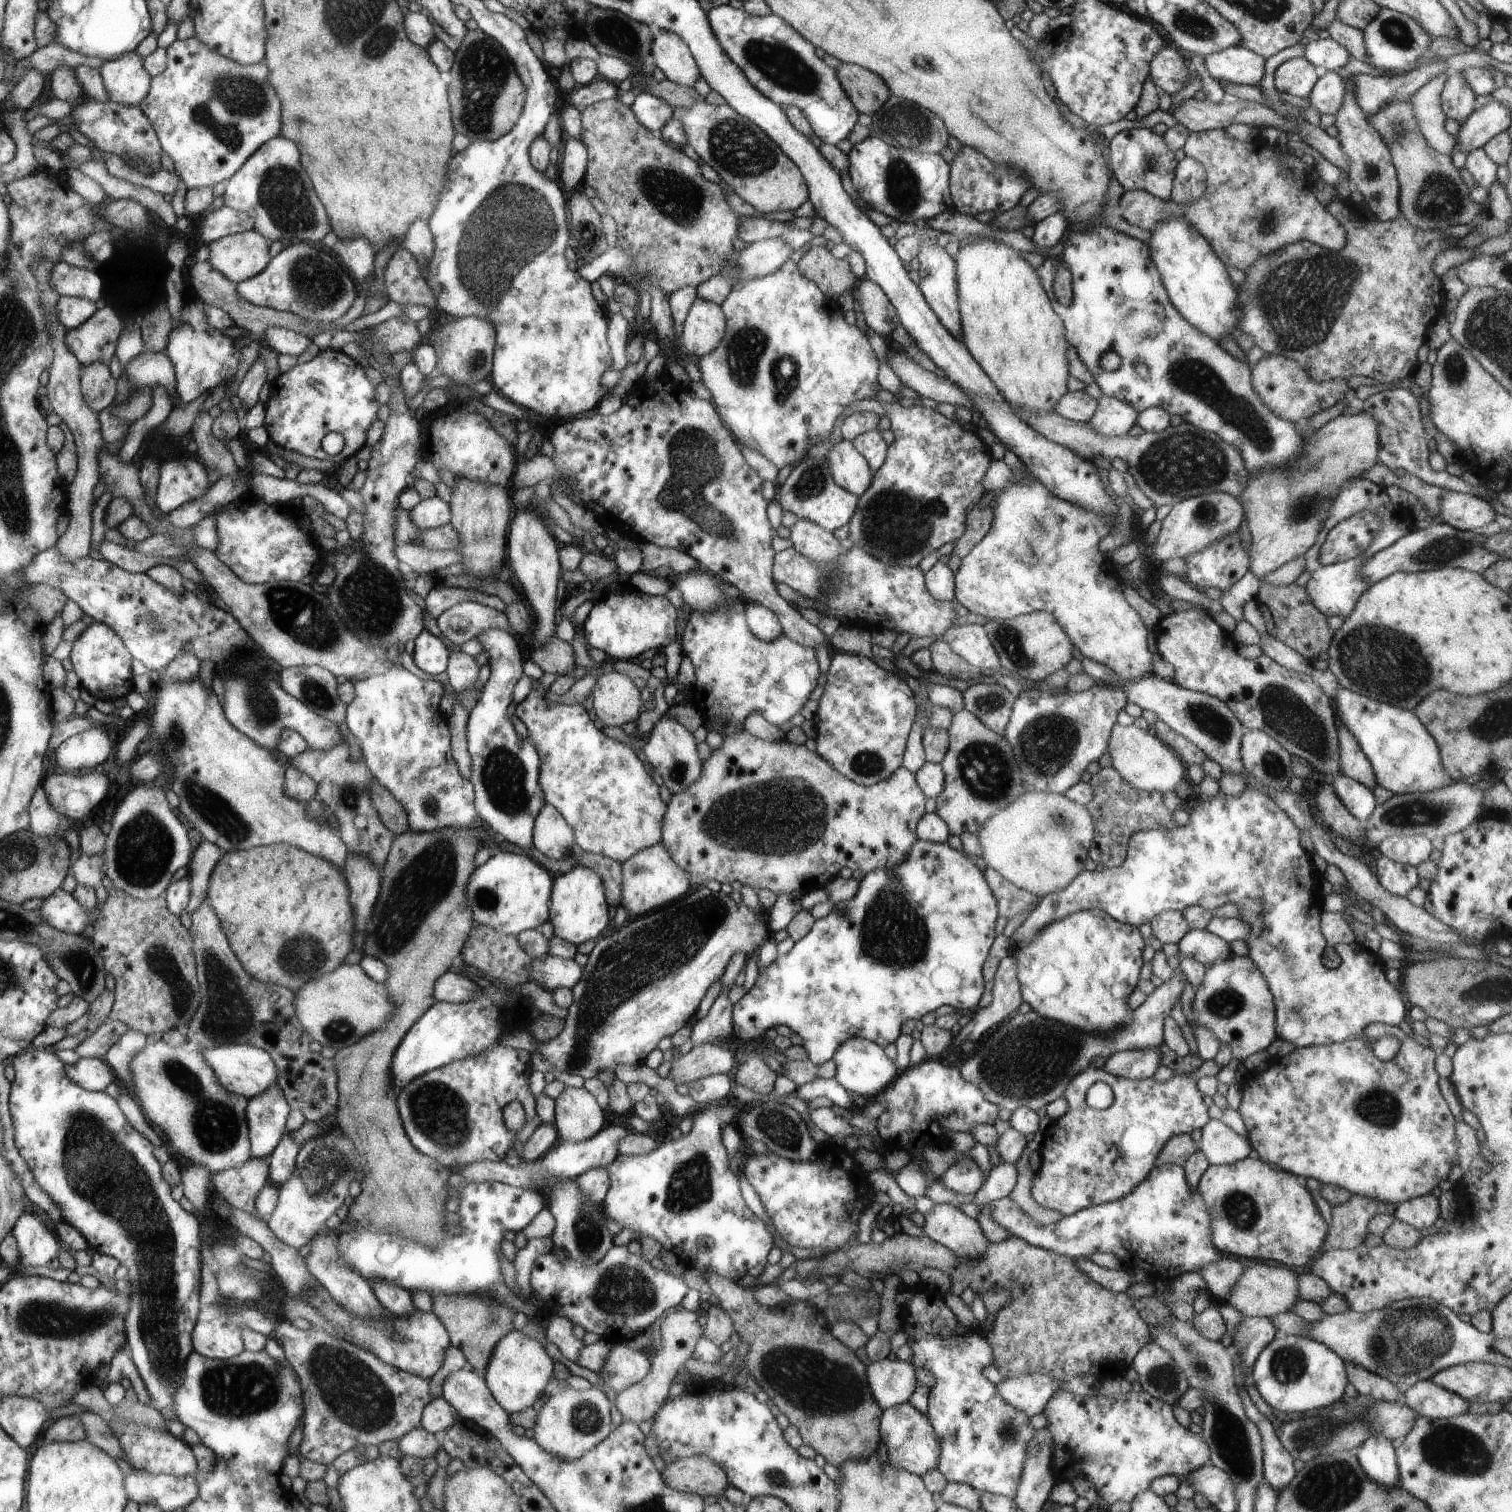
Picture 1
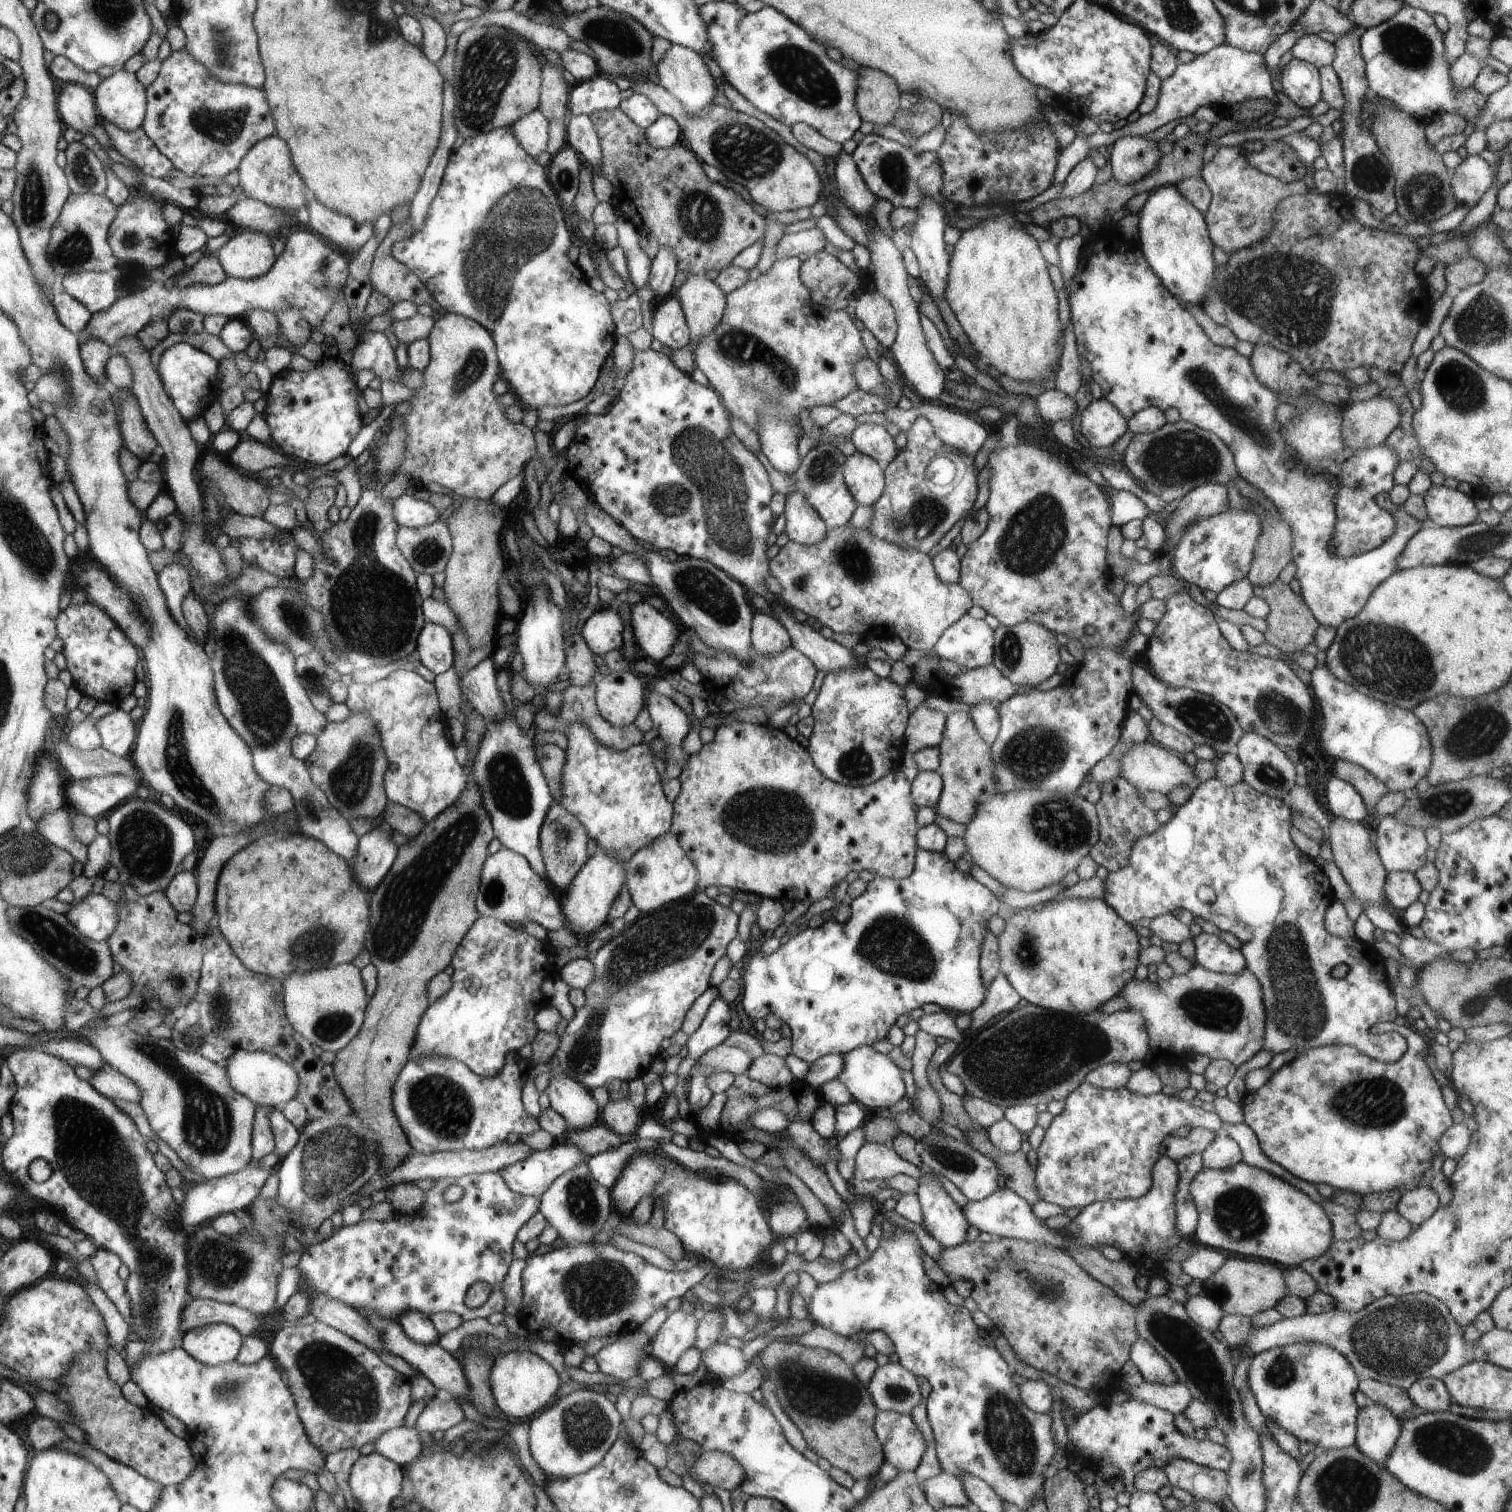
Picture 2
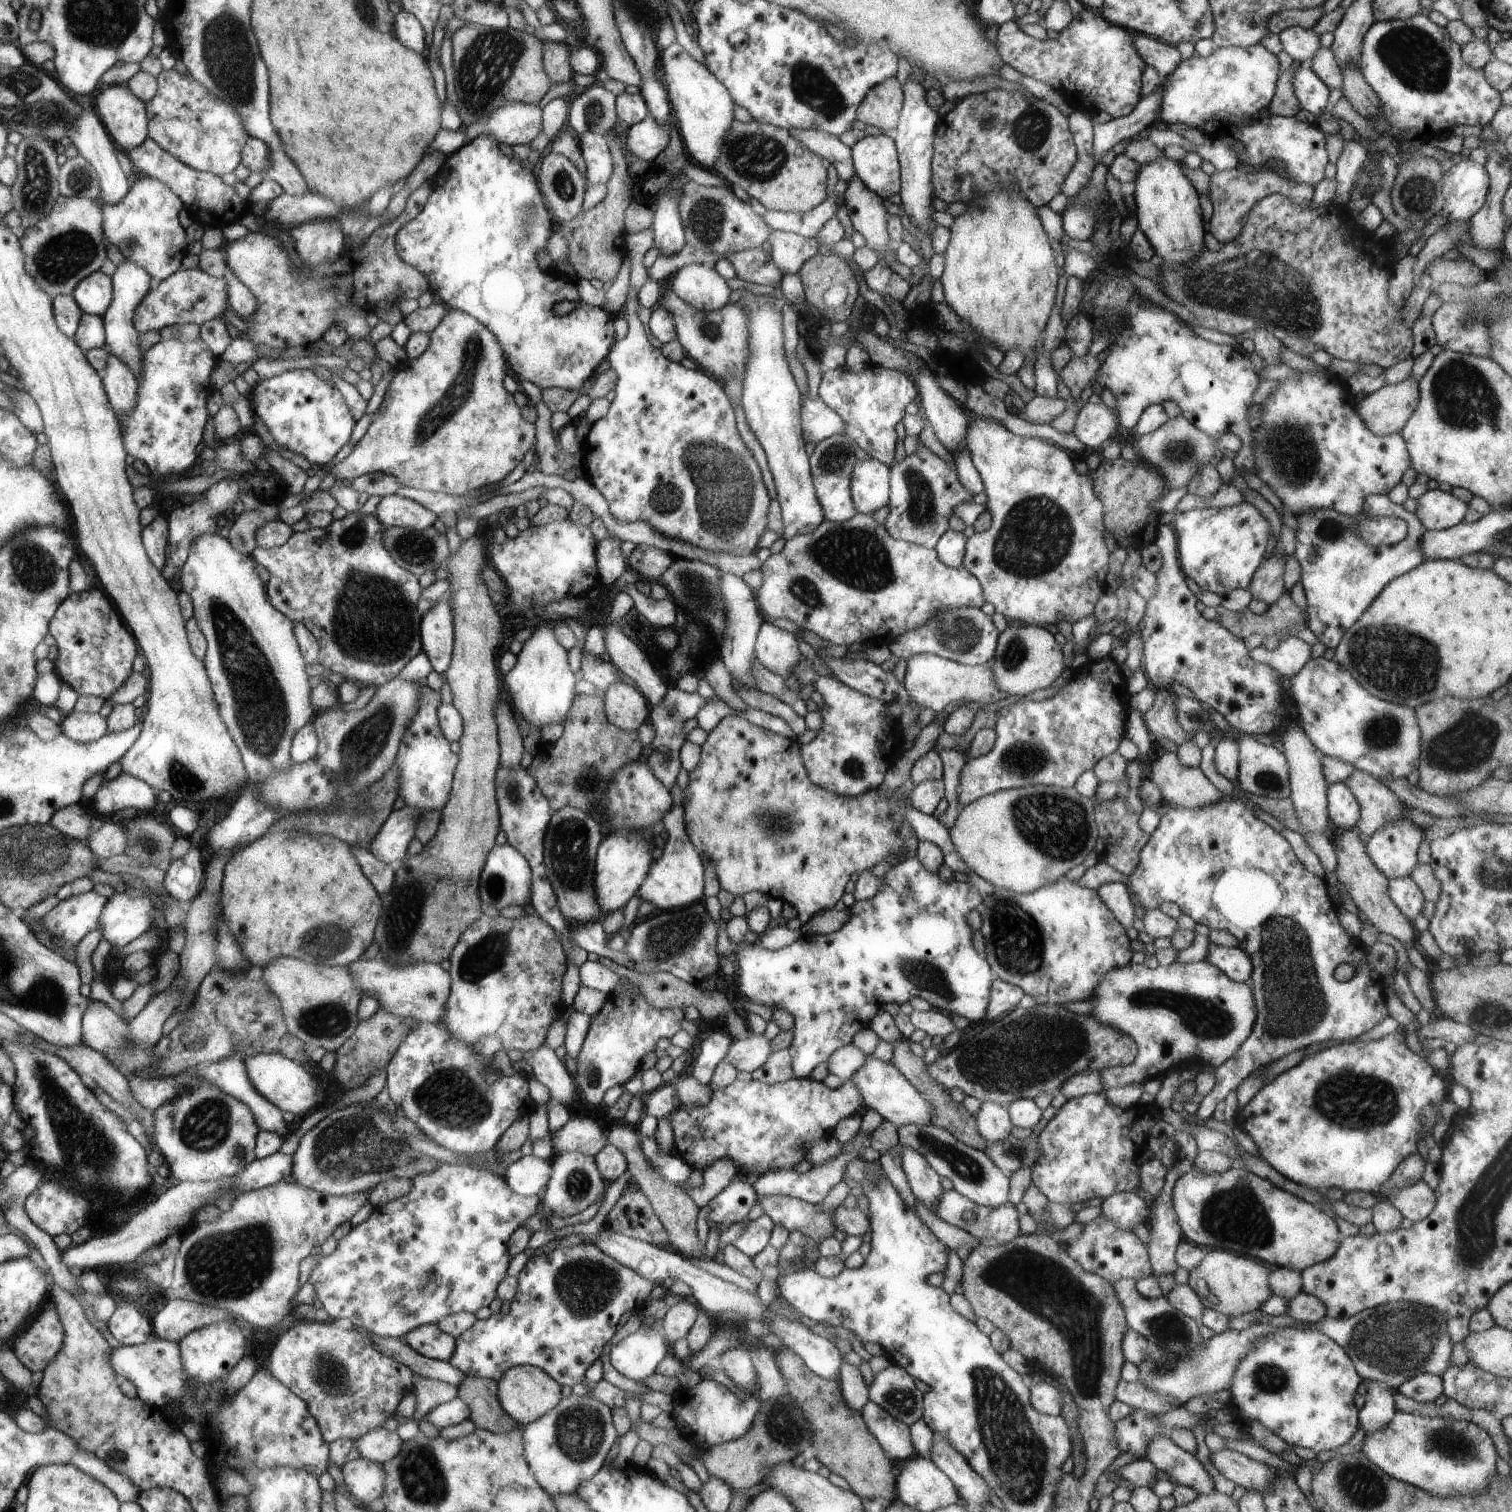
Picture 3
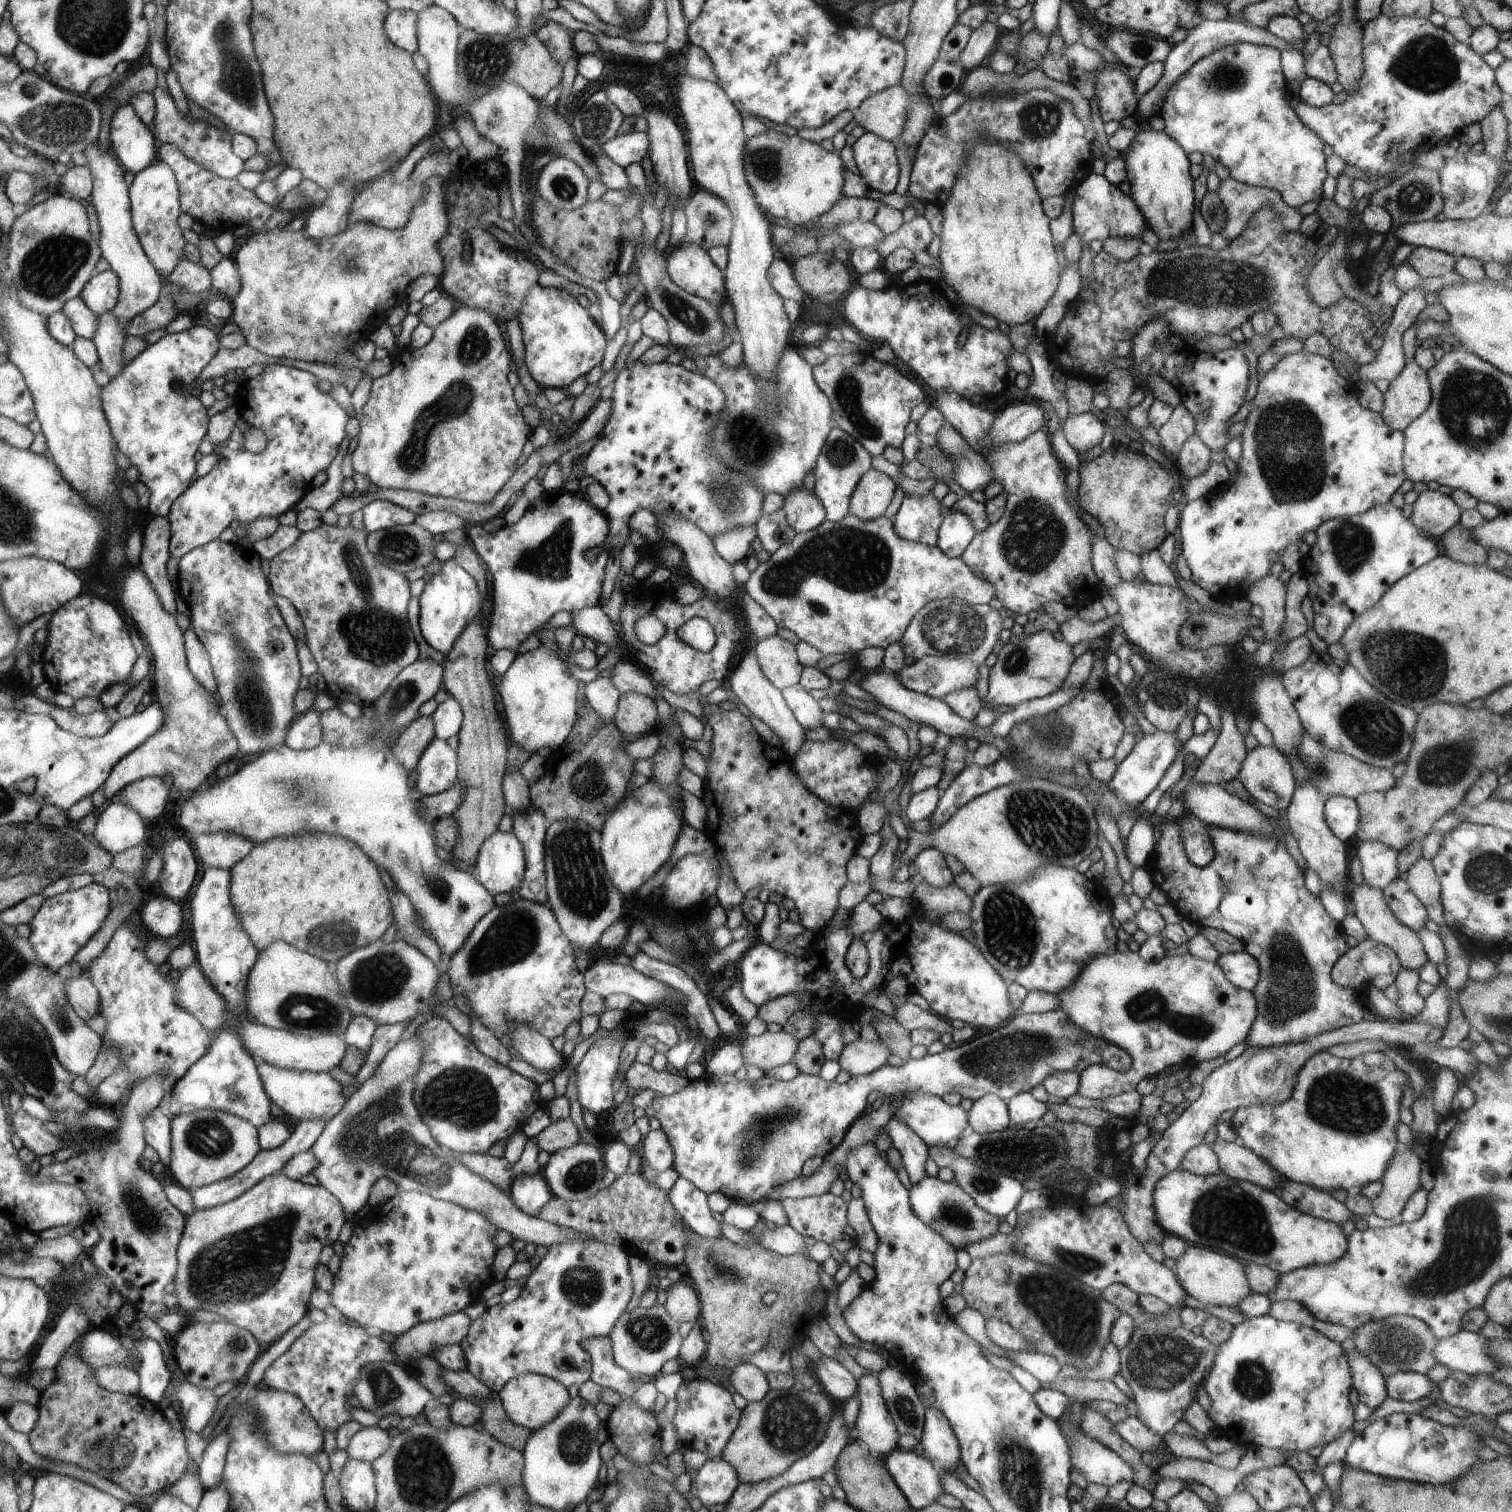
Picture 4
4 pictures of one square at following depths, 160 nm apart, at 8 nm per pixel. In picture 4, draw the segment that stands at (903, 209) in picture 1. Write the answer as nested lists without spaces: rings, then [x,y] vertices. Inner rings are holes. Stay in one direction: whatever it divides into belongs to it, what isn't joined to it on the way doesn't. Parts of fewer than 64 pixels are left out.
[[[865,132],[851,147],[856,166],[869,190],[878,190],[883,195],[894,192],[900,176],[900,166],[896,159],[896,143],[883,139],[877,134]]]

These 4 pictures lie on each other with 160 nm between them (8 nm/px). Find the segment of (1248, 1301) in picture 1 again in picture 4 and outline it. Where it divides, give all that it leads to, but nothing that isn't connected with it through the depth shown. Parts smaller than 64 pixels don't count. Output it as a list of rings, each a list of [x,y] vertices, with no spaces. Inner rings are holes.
[[[1189,1244],[1185,1253],[1177,1259],[1175,1275],[1184,1290],[1204,1304],[1214,1306],[1237,1306],[1242,1299],[1254,1294],[1249,1285],[1245,1263],[1229,1254],[1210,1247]]]

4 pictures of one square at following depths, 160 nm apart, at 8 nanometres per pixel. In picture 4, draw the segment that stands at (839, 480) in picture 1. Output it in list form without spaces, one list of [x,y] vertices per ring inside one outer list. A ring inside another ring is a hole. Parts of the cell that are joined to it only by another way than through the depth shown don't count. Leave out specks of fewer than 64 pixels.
[[[870,469],[858,481],[849,502],[849,514],[866,520],[881,517],[894,498],[896,487],[896,483],[889,475]]]

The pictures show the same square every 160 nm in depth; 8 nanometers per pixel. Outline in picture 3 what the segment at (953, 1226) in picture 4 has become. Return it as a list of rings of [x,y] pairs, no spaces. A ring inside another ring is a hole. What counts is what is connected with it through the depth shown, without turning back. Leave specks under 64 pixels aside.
[[[944,1190],[944,1194],[940,1196],[940,1200],[932,1208],[932,1212],[934,1216],[938,1216],[938,1219],[944,1220],[950,1226],[956,1226],[956,1228],[960,1228],[980,1240],[994,1238],[999,1244],[1005,1244],[1021,1235],[1020,1214],[1011,1203],[998,1206],[998,1208],[990,1208],[990,1206],[982,1206],[971,1202],[954,1190]]]

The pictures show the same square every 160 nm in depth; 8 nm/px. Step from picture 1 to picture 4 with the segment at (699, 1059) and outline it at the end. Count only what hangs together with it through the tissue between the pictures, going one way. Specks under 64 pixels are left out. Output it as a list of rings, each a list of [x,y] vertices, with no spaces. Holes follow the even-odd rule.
[[[783,1030],[777,1033],[763,1032],[758,1036],[748,1035],[739,1045],[745,1064],[758,1066],[765,1072],[791,1062],[800,1041]]]

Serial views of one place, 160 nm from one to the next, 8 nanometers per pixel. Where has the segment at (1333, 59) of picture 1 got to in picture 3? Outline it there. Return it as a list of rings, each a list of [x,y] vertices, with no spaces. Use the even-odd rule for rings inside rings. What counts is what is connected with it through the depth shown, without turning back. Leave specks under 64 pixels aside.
[[[1292,26],[1278,32],[1278,36],[1284,45],[1283,51],[1300,64],[1308,65],[1322,47],[1321,38],[1312,29]]]

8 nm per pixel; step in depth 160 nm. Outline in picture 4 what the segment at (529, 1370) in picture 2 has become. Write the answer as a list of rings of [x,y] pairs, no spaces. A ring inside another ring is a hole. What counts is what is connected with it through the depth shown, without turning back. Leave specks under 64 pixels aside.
[[[532,1373],[521,1374],[508,1381],[505,1388],[499,1393],[499,1398],[504,1404],[510,1420],[529,1428],[531,1431],[537,1431],[538,1428],[542,1428],[546,1423],[553,1421],[571,1399],[566,1388],[564,1388],[564,1384],[558,1382],[557,1379]]]

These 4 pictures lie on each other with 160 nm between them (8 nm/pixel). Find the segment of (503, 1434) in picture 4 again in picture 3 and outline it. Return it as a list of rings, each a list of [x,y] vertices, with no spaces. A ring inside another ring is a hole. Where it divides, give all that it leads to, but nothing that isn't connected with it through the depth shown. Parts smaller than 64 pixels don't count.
[[[466,1376],[458,1387],[458,1398],[470,1408],[471,1420],[476,1428],[494,1434],[508,1434],[518,1428],[518,1422],[502,1409],[498,1386],[494,1380]]]

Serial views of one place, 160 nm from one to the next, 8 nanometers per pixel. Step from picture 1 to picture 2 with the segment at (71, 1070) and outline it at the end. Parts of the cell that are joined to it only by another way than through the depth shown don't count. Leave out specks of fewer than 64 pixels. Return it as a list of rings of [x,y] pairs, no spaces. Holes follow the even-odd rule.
[[[104,1062],[101,1069],[93,1072],[89,1079],[90,1084],[106,1097],[114,1100],[126,1100],[126,1102],[139,1102],[141,1088],[132,1082],[126,1075],[117,1071],[113,1066]]]

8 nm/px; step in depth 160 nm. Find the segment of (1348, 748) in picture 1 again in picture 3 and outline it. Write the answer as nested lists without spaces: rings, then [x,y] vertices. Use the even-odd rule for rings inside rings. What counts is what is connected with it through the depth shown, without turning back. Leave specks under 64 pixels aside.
[[[1356,769],[1345,782],[1360,806],[1361,818],[1355,829],[1366,836],[1384,830],[1386,824],[1404,820],[1408,807],[1399,800],[1380,779]]]

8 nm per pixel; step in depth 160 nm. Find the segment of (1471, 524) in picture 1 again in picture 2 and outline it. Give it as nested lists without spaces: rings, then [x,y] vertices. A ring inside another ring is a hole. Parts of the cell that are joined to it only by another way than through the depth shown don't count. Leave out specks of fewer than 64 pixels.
[[[1433,484],[1423,499],[1429,517],[1440,527],[1463,527],[1480,522],[1474,500],[1458,489]]]

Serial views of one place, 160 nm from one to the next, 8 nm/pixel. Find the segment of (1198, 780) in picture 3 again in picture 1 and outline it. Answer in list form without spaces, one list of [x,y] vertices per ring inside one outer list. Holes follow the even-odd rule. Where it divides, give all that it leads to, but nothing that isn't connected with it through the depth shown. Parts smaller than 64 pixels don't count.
[[[1116,722],[1111,730],[1107,753],[1110,755],[1114,770],[1117,770],[1126,782],[1140,790],[1169,793],[1188,777],[1186,766],[1180,757],[1152,730],[1142,730],[1134,723],[1124,726]]]

